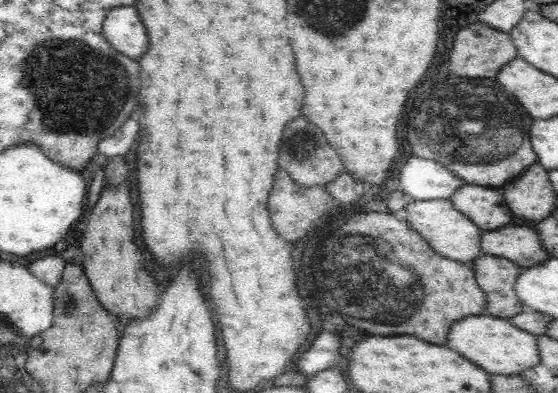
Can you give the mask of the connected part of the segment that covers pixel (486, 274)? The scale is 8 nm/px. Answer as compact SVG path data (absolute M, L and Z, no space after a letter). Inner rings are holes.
M488 254L482 255L469 266L484 292L487 314L510 321L523 313L523 305L516 295L516 283L524 269L504 257Z

